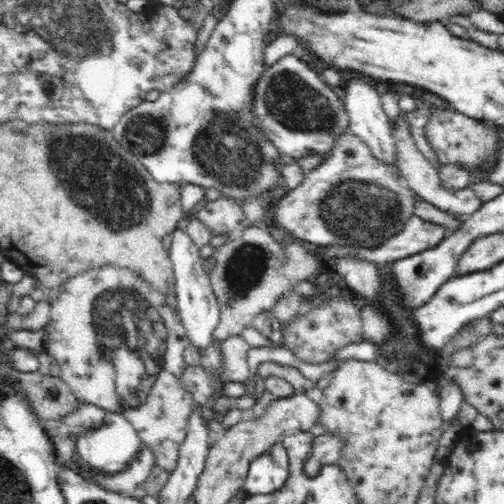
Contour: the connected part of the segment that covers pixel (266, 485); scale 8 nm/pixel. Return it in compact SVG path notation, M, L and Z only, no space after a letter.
M281 442L273 444L268 452L258 455L250 462L248 478L243 488L252 495L270 494L281 489L290 476L288 461L288 453L284 445Z

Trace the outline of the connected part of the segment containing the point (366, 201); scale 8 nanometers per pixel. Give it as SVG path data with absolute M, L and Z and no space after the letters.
M349 130L348 133L345 133L338 141L334 142L331 152L332 154L325 158L319 166L311 171L305 172L305 177L296 188L289 190L280 200L273 203L273 206L270 209L272 225L280 226L281 229L290 232L290 234L293 234L296 238L312 242L319 246L339 245L352 246L354 248L374 248L380 246L385 239L395 235L403 227L403 224L414 215L414 204L416 204L416 200L421 200L421 198L407 186L406 180L404 180L397 165L386 165L384 161L376 159L376 157L372 155L370 147L368 147L368 145L360 138L352 135L351 130Z

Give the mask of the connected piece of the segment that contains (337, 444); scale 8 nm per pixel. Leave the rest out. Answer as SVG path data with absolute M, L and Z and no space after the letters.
M324 433L318 435L312 440L312 450L310 456L304 462L304 471L311 478L318 475L322 467L326 464L336 463L340 456L344 441L342 437L336 433Z

